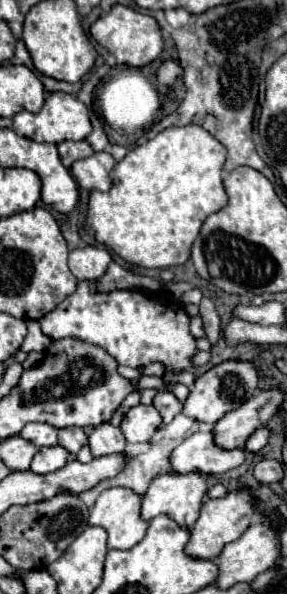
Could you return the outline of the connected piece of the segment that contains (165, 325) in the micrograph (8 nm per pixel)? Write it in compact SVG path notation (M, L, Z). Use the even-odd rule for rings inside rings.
M81 280L77 282L77 288L73 294L69 294L55 310L45 314L39 324L45 336L51 340L61 338L77 338L95 346L103 346L119 364L139 368L153 362L161 362L167 370L181 374L185 370L193 370L193 356L199 352L195 338L189 332L189 314L181 306L179 300L159 294L159 292L141 292L141 290L111 290L111 292L99 292L97 280Z

